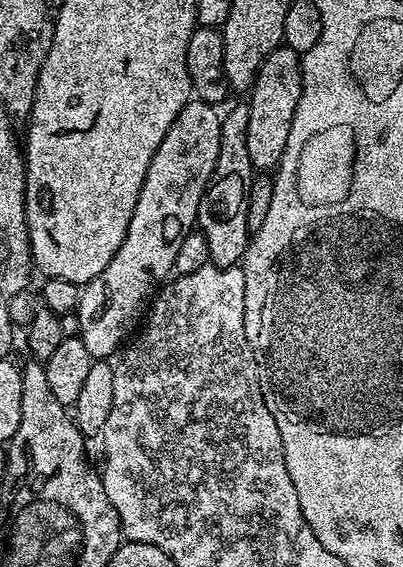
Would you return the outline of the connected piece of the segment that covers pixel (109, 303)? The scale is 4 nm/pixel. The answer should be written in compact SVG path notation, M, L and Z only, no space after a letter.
M198 99L188 101L186 107L177 115L177 119L173 119L173 127L165 131L165 139L161 139L161 147L157 147L153 163L149 163L149 171L145 175L145 183L141 187L133 219L129 219L129 231L125 231L125 239L121 247L117 247L117 255L109 259L109 267L105 267L101 275L97 275L82 286L77 310L80 319L78 336L85 343L92 359L114 358L124 348L125 342L136 332L135 320L139 316L139 320L144 316L152 300L153 290L162 286L172 276L177 259L177 247L181 247L181 239L185 239L185 235L189 235L196 228L199 204L203 192L211 183L220 151L220 110L214 104L207 104Z

